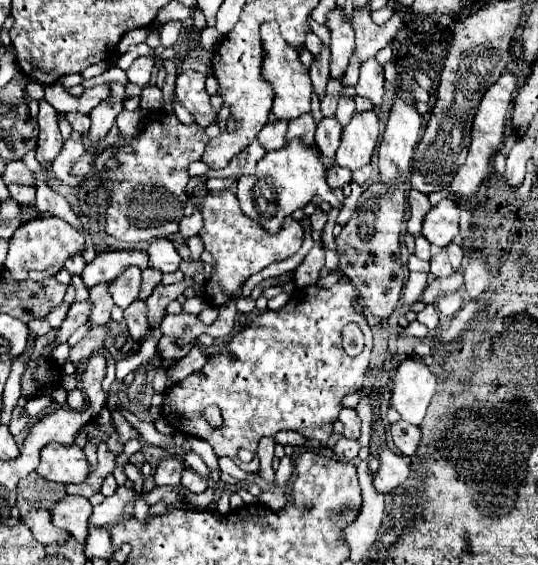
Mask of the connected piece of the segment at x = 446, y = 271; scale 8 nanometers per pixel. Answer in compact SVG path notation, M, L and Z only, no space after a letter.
M441 251L439 255L433 255L433 257L429 259L429 265L431 265L431 271L429 271L429 273L431 273L433 277L449 277L449 275L453 273L453 267L451 267L445 251Z

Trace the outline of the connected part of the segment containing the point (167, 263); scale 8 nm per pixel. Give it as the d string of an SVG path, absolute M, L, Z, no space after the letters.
M169 239L151 241L149 247L145 249L145 253L149 255L149 267L151 269L159 269L161 273L171 273L171 271L179 269L181 257Z

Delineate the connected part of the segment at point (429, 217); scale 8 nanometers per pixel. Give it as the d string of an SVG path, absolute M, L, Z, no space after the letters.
M443 199L431 207L423 219L421 235L439 247L447 247L459 239L459 205Z

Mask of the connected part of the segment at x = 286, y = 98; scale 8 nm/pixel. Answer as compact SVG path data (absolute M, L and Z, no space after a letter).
M275 21L263 23L259 29L261 35L261 43L263 43L263 63L261 63L261 77L271 83L275 99L273 99L273 113L277 119L295 119L303 113L309 111L309 101L311 101L311 79L309 79L309 71L307 67L299 61L297 49L291 47L279 33L279 25Z

